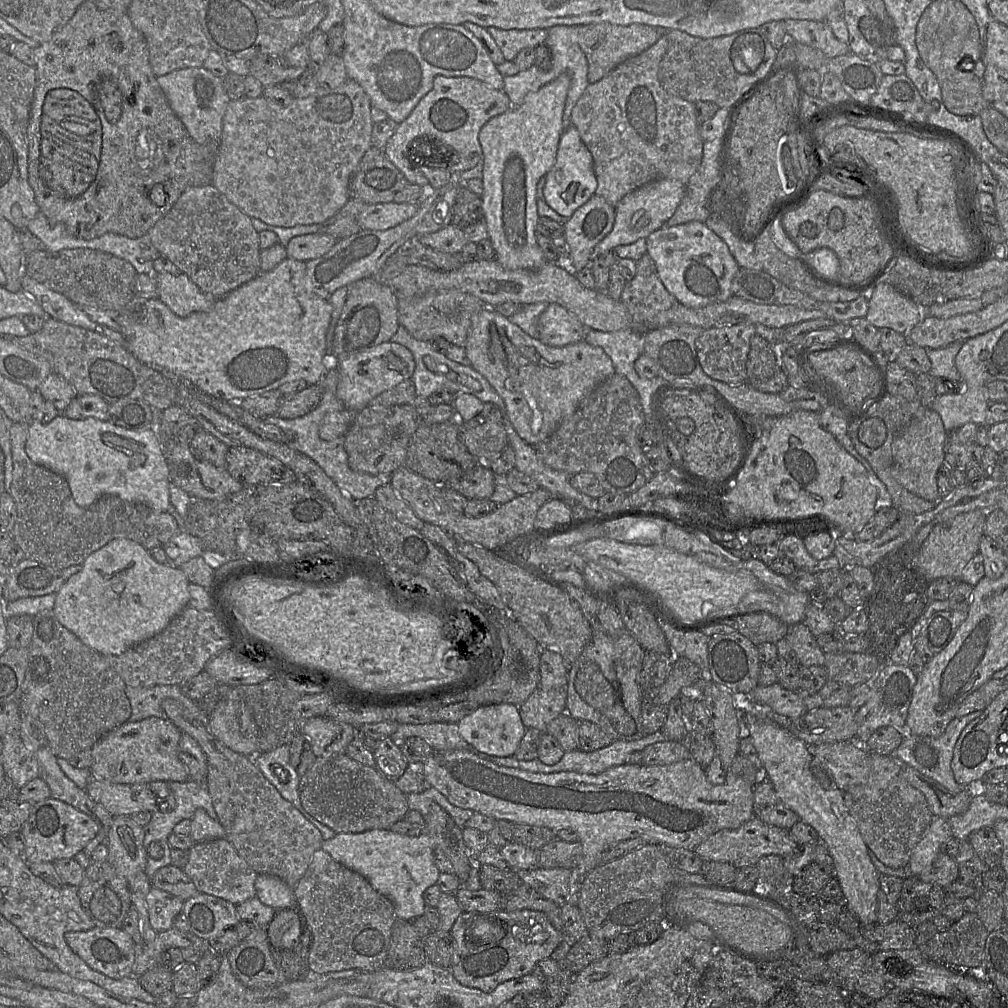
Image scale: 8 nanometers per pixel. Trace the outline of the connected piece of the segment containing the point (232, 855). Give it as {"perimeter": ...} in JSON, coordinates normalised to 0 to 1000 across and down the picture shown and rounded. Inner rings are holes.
{"perimeter":[[[225,831],[192,836],[188,853],[182,861],[197,886],[214,889],[236,898],[254,889],[253,873],[256,866],[236,847]]]}

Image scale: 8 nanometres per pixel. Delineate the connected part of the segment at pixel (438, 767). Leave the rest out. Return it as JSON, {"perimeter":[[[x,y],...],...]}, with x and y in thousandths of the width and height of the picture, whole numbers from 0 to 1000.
{"perimeter":[[[444,744],[442,746],[430,746],[417,760],[416,763],[420,773],[424,778],[430,780],[437,785],[447,798],[460,803],[466,803],[475,806],[491,813],[503,813],[508,816],[524,817],[530,819],[544,820],[550,824],[557,822],[565,822],[572,826],[573,834],[576,836],[577,844],[575,848],[575,856],[568,863],[569,866],[577,871],[585,864],[596,857],[597,845],[606,838],[623,833],[626,831],[637,831],[641,836],[649,836],[652,838],[661,838],[668,841],[678,841],[687,843],[698,835],[703,829],[718,822],[730,822],[748,811],[748,780],[733,771],[723,771],[721,766],[721,774],[717,778],[706,778],[700,771],[700,766],[687,752],[670,756],[662,759],[641,759],[641,758],[616,758],[607,760],[594,768],[581,768],[569,765],[556,765],[550,767],[527,766],[516,762],[508,762],[494,759],[486,754],[477,752],[471,744]]]}

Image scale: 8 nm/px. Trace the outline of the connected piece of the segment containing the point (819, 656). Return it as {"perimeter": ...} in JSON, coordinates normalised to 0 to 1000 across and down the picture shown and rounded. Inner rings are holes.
{"perimeter":[[[797,617],[784,621],[779,633],[790,648],[791,658],[795,662],[817,661],[819,649]]]}

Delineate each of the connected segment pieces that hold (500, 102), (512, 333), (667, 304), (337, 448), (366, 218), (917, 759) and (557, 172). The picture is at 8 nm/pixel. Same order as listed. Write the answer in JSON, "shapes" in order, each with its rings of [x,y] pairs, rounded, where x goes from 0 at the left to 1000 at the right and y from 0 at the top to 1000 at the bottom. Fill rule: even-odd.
{"shapes":[[[[433,75],[429,88],[418,97],[402,119],[394,123],[390,134],[383,142],[381,151],[407,182],[426,188],[426,180],[410,165],[411,159],[408,154],[410,153],[412,159],[419,165],[417,153],[427,151],[426,145],[429,144],[433,149],[446,152],[448,155],[443,159],[445,163],[441,163],[446,166],[447,173],[464,164],[470,167],[475,161],[480,160],[475,141],[476,129],[487,117],[506,107],[507,100],[500,89],[489,88],[472,77]]],[[[481,305],[475,312],[473,319],[469,321],[468,325],[464,330],[463,337],[460,345],[463,353],[467,358],[467,363],[490,385],[494,392],[499,396],[504,415],[513,429],[513,431],[525,441],[534,441],[543,437],[561,418],[563,418],[571,407],[577,402],[582,394],[590,387],[590,385],[598,380],[600,377],[610,371],[610,366],[605,354],[599,349],[596,344],[587,343],[580,337],[576,337],[572,340],[563,342],[560,344],[547,344],[539,341],[535,336],[531,336],[522,331],[516,324],[506,319],[504,315],[492,310],[487,305]]],[[[642,250],[633,259],[631,259],[631,265],[631,273],[627,278],[621,280],[615,298],[622,305],[627,313],[627,325],[622,326],[627,326],[633,330],[641,331],[644,328],[664,322],[664,307],[666,307],[667,304],[673,304],[674,300],[662,289],[656,280],[650,260]]],[[[325,362],[318,379],[320,390],[316,401],[305,411],[291,415],[282,416],[275,412],[265,413],[262,416],[276,425],[278,425],[285,434],[285,440],[291,445],[301,449],[309,454],[331,479],[344,491],[351,496],[358,496],[364,493],[370,493],[373,485],[379,481],[388,478],[388,469],[365,470],[350,467],[345,461],[345,452],[341,444],[342,432],[335,435],[322,438],[316,434],[316,421],[322,411],[338,407],[341,403],[333,393],[333,384],[335,380],[335,369],[332,363]]],[[[415,200],[368,202],[356,212],[355,222],[358,227],[380,229],[407,217],[415,207]]],[[[966,705],[955,711],[947,711],[940,718],[936,728],[931,731],[911,730],[896,725],[896,735],[884,750],[906,761],[917,770],[926,773],[941,785],[952,786],[955,781],[948,775],[943,762],[946,741],[956,722],[970,712],[973,707],[974,705]]],[[[565,124],[560,128],[555,140],[552,162],[541,177],[539,191],[542,201],[563,217],[591,191],[593,181],[589,170],[588,155],[570,125]]]]}

